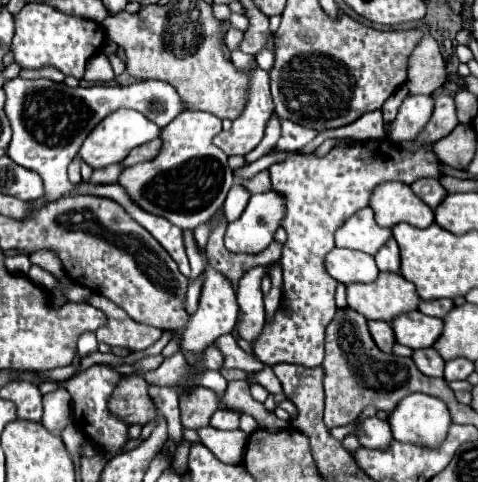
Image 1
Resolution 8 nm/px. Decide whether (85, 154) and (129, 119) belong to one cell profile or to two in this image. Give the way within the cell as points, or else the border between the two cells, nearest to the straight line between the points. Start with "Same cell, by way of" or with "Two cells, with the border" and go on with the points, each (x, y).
Same cell, by way of (98, 149)

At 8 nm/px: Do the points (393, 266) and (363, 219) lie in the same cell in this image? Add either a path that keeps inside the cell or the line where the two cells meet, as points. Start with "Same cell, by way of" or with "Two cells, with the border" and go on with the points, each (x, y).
Two cells, with the border (374, 255), (393, 237)

